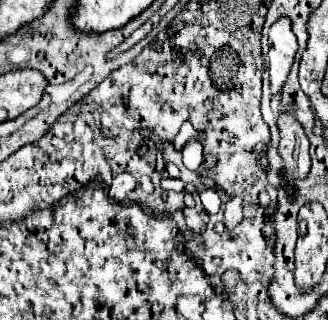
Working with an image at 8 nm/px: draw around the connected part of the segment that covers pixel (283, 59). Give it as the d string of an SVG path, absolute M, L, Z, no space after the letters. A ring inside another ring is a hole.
M280 17L270 27L268 35L270 35L270 51L268 51L270 85L272 85L272 95L278 95L292 67L298 43L296 43L296 35L292 31L292 23L288 17Z

